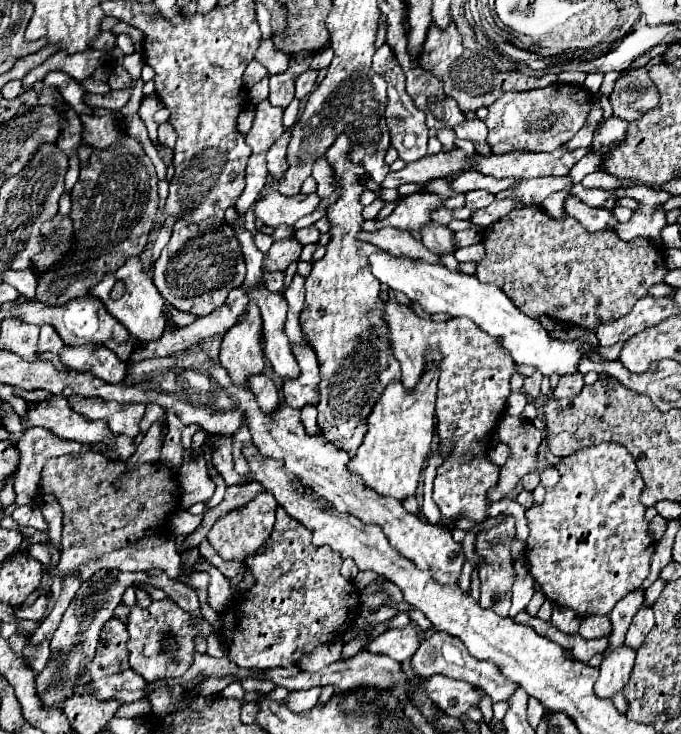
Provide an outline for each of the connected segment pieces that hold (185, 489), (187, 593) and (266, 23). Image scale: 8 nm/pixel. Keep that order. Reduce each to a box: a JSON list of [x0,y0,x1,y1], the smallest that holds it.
[[179,426,215,510],[37,570,199,708],[255,3,271,40]]

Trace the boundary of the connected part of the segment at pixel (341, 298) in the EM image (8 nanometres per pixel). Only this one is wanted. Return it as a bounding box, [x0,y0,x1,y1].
[303,136,401,456]

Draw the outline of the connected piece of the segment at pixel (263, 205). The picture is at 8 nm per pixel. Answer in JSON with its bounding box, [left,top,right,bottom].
[255,192,321,226]

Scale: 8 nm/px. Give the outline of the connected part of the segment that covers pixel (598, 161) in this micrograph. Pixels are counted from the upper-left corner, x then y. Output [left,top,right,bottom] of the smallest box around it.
[567,149,602,183]

